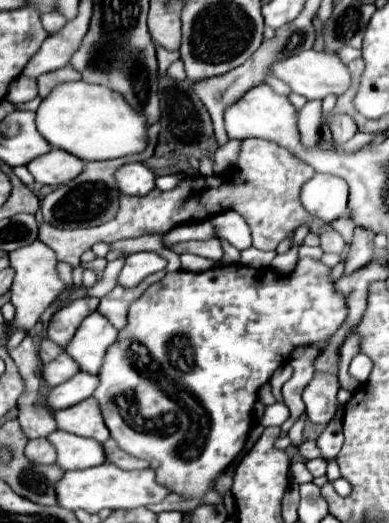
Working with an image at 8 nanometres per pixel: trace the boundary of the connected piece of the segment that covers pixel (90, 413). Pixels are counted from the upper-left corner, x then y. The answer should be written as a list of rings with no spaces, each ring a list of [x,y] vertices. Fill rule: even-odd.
[[[89,397],[73,407],[57,411],[57,427],[81,437],[91,437],[95,441],[107,441],[109,429],[105,429],[105,421],[101,417],[101,409],[95,397]]]

